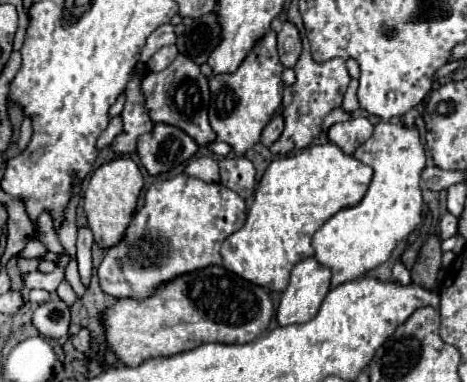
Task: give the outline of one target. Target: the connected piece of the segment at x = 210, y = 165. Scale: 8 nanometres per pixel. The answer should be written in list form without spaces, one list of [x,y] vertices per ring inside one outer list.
[[[194,157],[184,169],[184,173],[196,179],[202,179],[202,181],[214,181],[214,183],[220,181],[218,163],[214,157]]]

